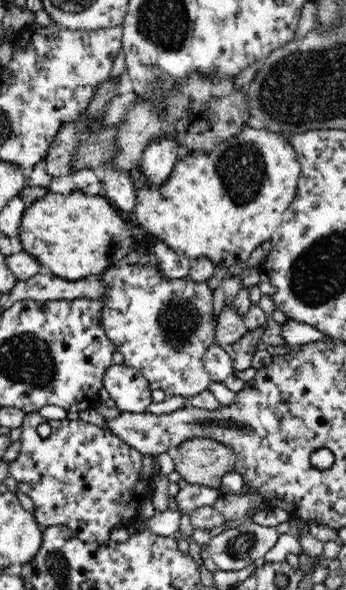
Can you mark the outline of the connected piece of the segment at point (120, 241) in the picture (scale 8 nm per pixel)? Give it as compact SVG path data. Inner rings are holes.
M80 190L70 196L48 193L24 211L19 232L23 250L34 256L45 271L67 281L99 276L104 268L121 262L132 251L132 234L126 216L112 208L103 193L98 196L89 196Z

